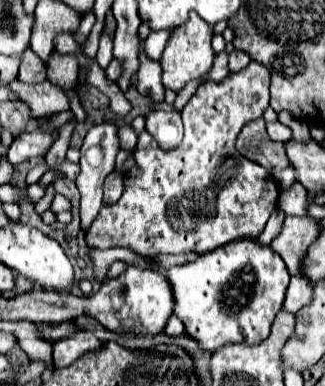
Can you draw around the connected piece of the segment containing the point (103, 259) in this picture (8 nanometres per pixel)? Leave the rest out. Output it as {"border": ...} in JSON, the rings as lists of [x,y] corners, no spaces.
{"border":[[[128,248],[92,250],[90,254],[92,254],[92,260],[94,260],[94,274],[96,274],[98,280],[102,280],[102,282],[106,280],[106,270],[110,268],[110,264],[112,264],[114,260],[124,260],[124,262],[128,262],[128,264],[136,264],[136,262],[138,262],[138,266],[150,268],[150,264],[148,264],[142,256],[130,252]]]}

